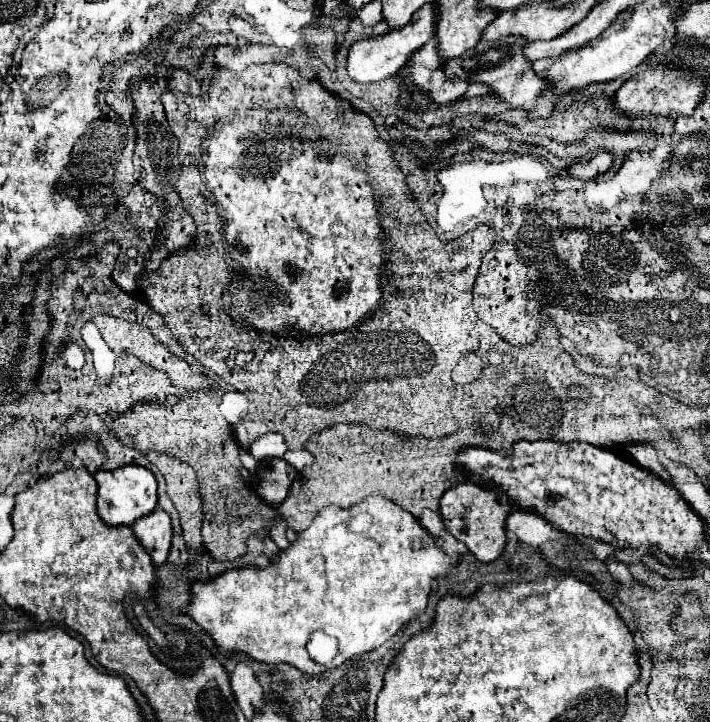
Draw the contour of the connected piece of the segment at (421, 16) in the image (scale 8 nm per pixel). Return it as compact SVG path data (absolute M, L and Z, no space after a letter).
M428 3L428 5L420 7L420 11L416 11L416 15L412 15L412 23L408 23L408 27L388 31L380 37L364 39L364 41L354 43L348 51L348 63L346 63L350 79L354 83L364 85L364 83L378 83L386 77L392 77L392 75L400 73L400 69L404 67L410 53L418 51L428 39L434 37L434 21L436 21L434 7L432 7L432 3Z

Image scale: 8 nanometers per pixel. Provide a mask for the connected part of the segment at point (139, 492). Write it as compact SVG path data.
M128 465L114 471L96 471L94 479L98 483L98 515L106 525L132 525L136 519L152 513L158 503L158 483L146 467Z

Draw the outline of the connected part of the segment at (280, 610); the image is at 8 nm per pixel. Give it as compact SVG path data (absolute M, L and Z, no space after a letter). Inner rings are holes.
M370 495L350 509L330 505L268 567L230 569L210 583L196 583L192 587L194 599L186 613L210 633L224 653L242 651L262 663L290 663L302 673L318 675L354 655L378 649L404 623L424 613L430 585L448 577L462 557L448 555L436 541L410 511L382 495Z

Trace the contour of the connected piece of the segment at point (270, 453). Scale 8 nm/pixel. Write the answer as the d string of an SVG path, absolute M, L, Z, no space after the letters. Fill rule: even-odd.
M266 433L262 437L258 437L256 445L250 447L250 453L256 461L264 461L264 459L272 459L272 457L282 457L286 451L284 439L276 433Z

